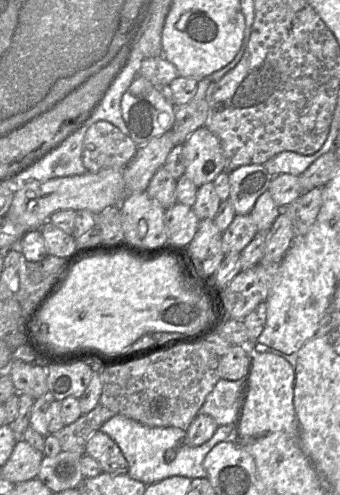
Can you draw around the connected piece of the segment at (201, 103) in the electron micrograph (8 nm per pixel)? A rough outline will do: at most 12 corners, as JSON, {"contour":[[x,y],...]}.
{"contour":[[197,80],[196,92],[176,106],[174,146],[205,124],[211,81]]}

